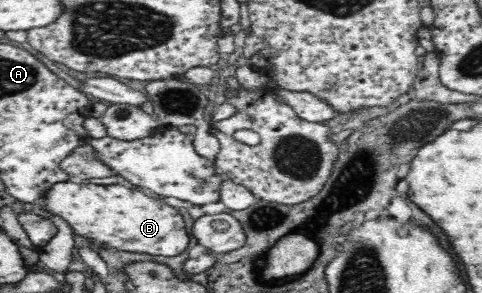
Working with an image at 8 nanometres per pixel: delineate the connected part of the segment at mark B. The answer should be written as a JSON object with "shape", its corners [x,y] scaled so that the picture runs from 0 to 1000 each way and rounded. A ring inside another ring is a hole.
{"shape":[[[122,621],[93,652],[87,666],[89,713],[110,737],[120,737],[149,778],[149,802],[183,809],[193,826],[224,846],[261,860],[307,863],[311,870],[338,870],[361,877],[373,870],[390,843],[390,795],[382,771],[382,747],[365,710],[332,703],[320,683],[320,662],[293,645],[266,642],[257,631],[195,631],[187,621]]]}

